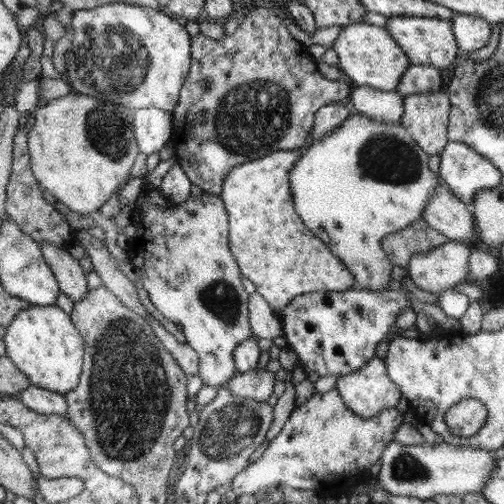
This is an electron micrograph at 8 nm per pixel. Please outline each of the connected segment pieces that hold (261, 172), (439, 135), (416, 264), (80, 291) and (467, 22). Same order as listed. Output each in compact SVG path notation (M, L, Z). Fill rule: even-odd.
M304 148L294 151L278 151L258 160L250 160L244 164L236 164L226 176L222 184L220 197L228 213L228 247L240 268L242 275L250 279L256 291L274 312L280 313L296 297L310 292L331 291L345 292L355 286L356 280L348 268L338 259L330 248L300 220L296 213L292 191L288 184L288 172L304 154Z
M441 90L406 95L401 125L426 154L439 155L449 141L450 112L449 96Z
M448 241L442 246L432 248L424 254L416 254L410 258L408 277L422 291L440 293L452 288L460 282L465 282L471 274L468 258L470 258L471 245L464 242Z
M38 242L46 263L52 269L52 273L59 285L59 290L72 300L72 303L81 302L88 294L88 280L85 272L70 253L64 249L50 244L50 242Z
M455 13L451 21L456 43L463 54L469 54L488 44L492 26L487 20L482 20L477 16Z

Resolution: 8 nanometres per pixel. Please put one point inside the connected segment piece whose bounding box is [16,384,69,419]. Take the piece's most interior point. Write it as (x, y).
(43, 401)

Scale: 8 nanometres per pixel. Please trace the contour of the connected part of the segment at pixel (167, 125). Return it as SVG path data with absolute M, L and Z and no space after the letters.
M156 107L135 109L132 127L140 152L158 154L171 141L172 112Z

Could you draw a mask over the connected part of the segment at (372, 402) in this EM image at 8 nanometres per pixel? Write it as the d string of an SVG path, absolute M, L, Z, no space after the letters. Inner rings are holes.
M376 356L362 365L358 371L340 376L335 388L340 393L346 407L358 417L374 417L384 410L397 408L401 398L400 389L388 376L386 364L383 359Z

